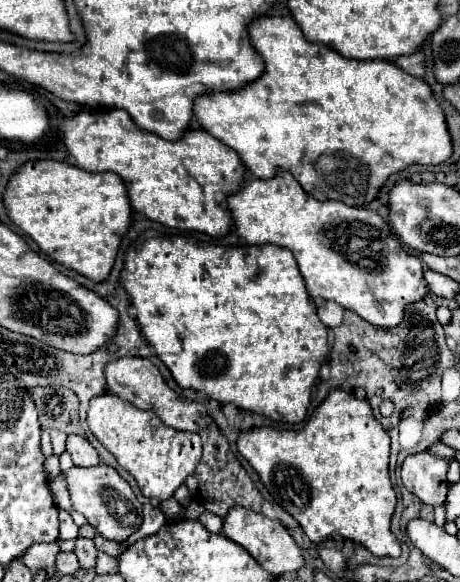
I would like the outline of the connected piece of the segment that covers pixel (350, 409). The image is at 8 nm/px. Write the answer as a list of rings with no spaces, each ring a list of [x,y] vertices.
[[[332,390],[302,428],[252,428],[250,432],[242,432],[242,436],[238,438],[238,450],[258,472],[276,504],[280,504],[290,516],[298,520],[312,542],[322,542],[340,534],[342,538],[368,548],[374,556],[400,556],[400,542],[390,530],[390,520],[398,502],[388,474],[390,436],[374,418],[372,408],[366,400],[358,400],[354,394],[348,394],[344,390]]]

